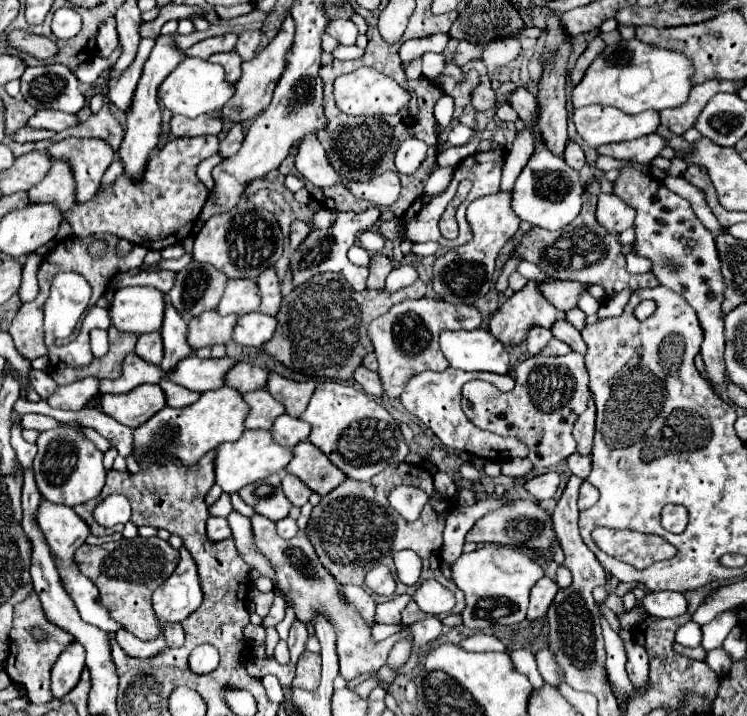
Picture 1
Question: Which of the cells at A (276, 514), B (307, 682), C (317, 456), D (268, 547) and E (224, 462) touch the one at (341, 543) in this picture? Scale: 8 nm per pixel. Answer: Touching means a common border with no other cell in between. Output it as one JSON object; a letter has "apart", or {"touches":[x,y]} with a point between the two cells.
{"A":"apart","B":"apart","C":{"touches":[334,488]},"D":{"touches":[317,553]},"E":"apart"}

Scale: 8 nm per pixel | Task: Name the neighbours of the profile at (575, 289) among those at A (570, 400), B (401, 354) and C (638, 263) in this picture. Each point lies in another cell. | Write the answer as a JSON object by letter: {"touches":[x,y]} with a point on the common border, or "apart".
{"A":"apart","B":"apart","C":"apart"}

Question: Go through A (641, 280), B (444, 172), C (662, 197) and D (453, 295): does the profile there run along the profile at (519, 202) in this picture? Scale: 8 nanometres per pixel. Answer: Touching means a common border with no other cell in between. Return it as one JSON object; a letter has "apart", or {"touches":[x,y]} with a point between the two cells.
{"A":{"touches":[567,223]},"B":"apart","C":"apart","D":{"touches":[512,208]}}

